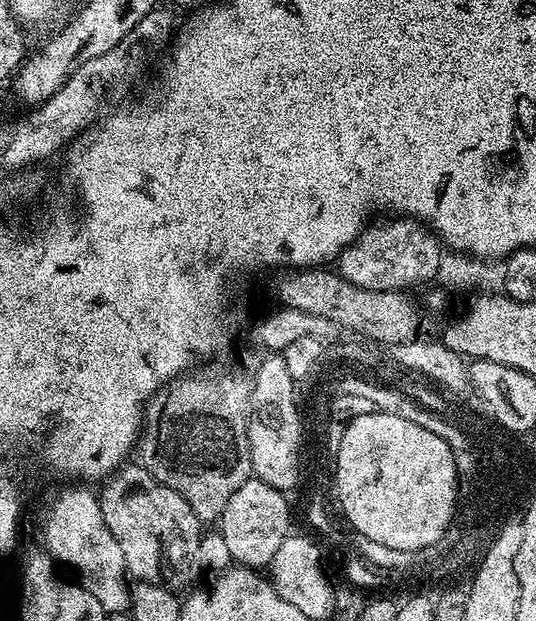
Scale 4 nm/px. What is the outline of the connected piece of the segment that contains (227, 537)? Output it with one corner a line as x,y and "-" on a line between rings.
250,479
230,495
226,511
218,518
218,531
237,565
247,565
257,571
271,566
278,547
282,547
284,538
289,536
288,497
266,483

